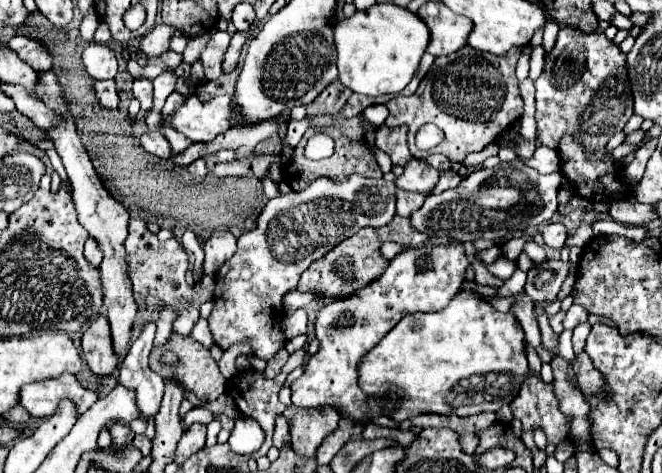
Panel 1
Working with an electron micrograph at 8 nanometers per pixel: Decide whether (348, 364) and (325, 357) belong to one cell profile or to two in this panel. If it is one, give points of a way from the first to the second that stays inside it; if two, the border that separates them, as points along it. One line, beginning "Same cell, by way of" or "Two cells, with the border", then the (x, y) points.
Same cell, by way of (337, 361)

